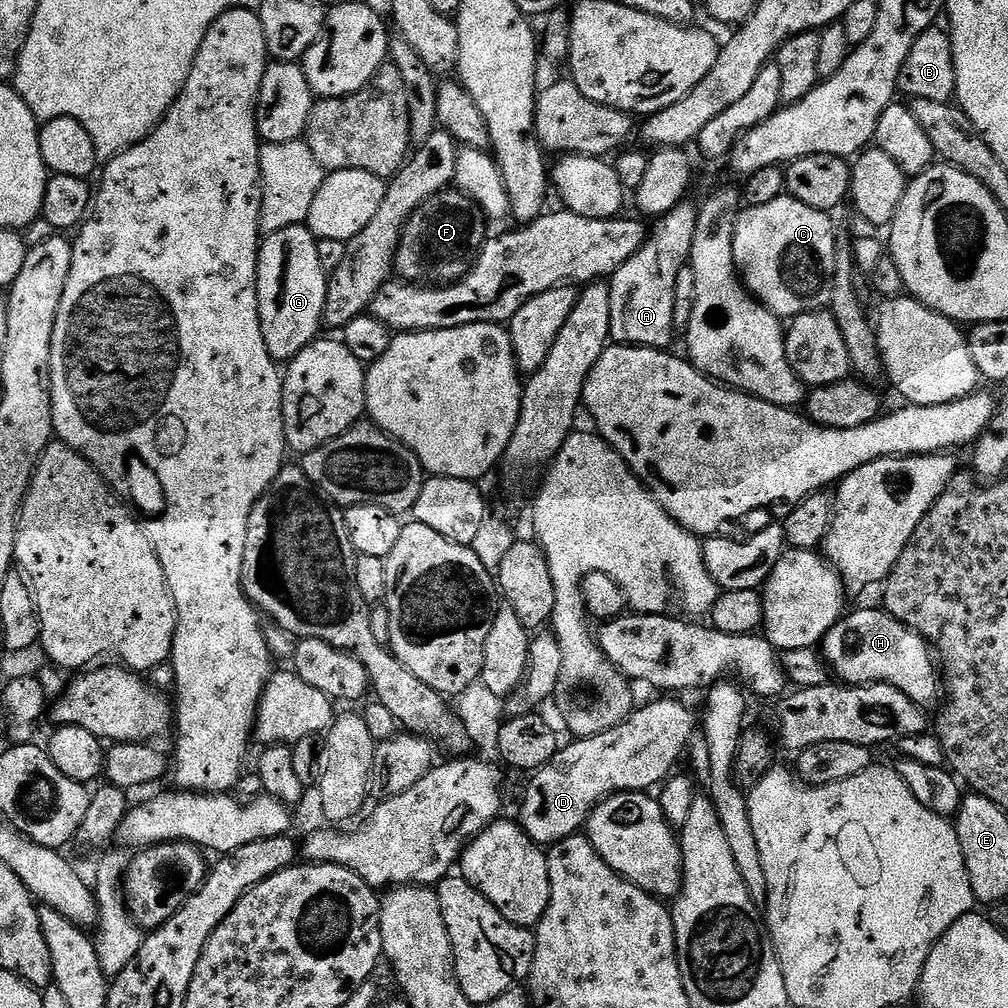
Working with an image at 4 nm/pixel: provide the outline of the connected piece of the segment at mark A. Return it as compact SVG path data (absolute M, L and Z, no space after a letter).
M681 201L674 210L657 219L647 242L610 277L611 339L636 348L671 349L674 333L674 290L681 270L691 261L699 207Z

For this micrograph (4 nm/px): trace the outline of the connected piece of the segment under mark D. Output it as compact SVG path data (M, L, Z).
M660 698L640 709L635 709L623 723L590 739L571 741L556 752L546 766L533 773L522 804L518 822L524 832L541 846L551 846L568 836L579 833L586 825L591 812L603 800L620 792L641 792L659 787L674 771L695 730L698 718L676 698Z

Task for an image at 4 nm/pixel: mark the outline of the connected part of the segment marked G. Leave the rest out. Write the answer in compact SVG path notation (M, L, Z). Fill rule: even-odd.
M304 224L288 226L286 230L278 230L278 234L264 236L260 245L260 257L256 263L256 297L258 298L258 314L262 326L262 338L266 342L266 350L270 350L272 359L277 362L293 360L297 354L321 335L324 311L327 306L327 288L329 273L322 270L322 262L318 262L317 238Z

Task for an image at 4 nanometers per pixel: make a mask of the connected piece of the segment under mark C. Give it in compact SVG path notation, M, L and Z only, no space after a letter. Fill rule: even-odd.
M782 195L766 206L745 207L734 230L734 262L744 287L775 316L791 318L828 308L834 294L836 237L833 217Z

